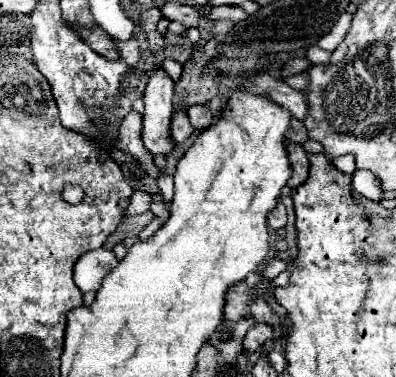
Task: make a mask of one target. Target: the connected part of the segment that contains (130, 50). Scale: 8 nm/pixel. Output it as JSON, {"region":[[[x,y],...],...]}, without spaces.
{"region":[[[136,38],[128,40],[128,42],[116,42],[118,50],[120,50],[120,56],[124,62],[128,62],[130,66],[136,66],[136,62],[140,60],[140,50],[138,50],[138,42]]]}

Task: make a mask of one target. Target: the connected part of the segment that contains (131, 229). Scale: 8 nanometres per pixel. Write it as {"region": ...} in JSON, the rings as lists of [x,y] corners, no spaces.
{"region":[[[144,212],[140,216],[128,216],[126,220],[120,222],[120,226],[116,228],[116,232],[108,238],[106,248],[112,250],[118,242],[126,240],[128,236],[138,236],[144,230],[144,226],[148,226],[152,220],[154,220],[154,214],[152,212]]]}

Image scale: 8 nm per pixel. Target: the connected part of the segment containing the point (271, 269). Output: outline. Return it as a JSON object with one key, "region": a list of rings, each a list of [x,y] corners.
{"region":[[[275,256],[272,260],[268,260],[266,268],[262,270],[262,276],[264,276],[264,280],[272,280],[272,278],[276,278],[280,272],[284,272],[284,270],[286,270],[286,262]]]}

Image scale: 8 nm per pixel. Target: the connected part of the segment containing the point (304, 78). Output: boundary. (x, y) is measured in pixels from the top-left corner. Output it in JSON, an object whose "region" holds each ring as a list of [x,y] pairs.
{"region":[[[303,71],[300,74],[288,77],[284,81],[292,88],[303,90],[309,82],[308,71]]]}

